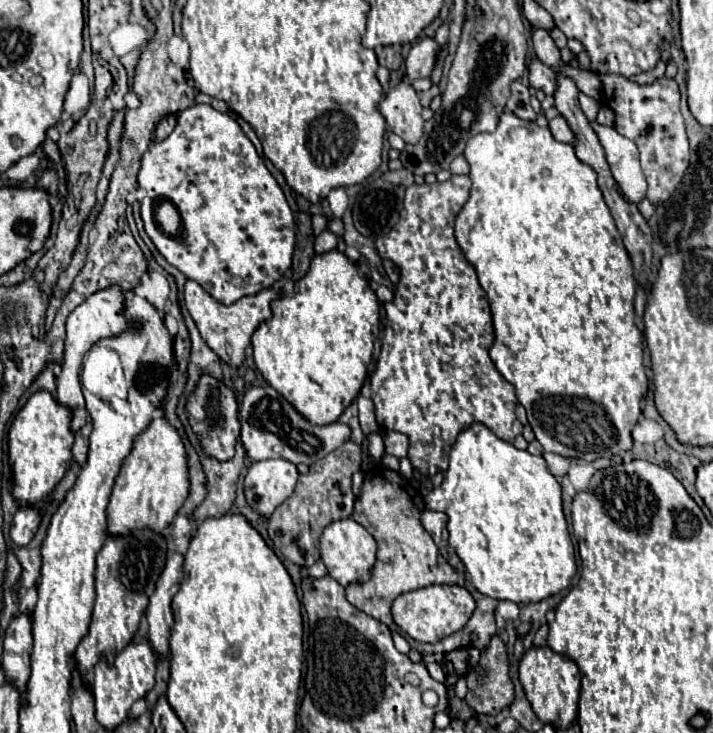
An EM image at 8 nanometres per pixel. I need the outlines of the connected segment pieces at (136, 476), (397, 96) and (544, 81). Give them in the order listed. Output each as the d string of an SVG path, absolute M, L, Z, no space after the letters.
M163 416L155 418L149 428L137 436L133 452L125 458L121 472L115 480L113 494L107 508L107 534L119 536L131 532L133 528L153 528L163 532L167 524L173 522L177 510L189 496L189 468L187 450L177 432L177 428Z
M401 82L395 86L385 98L381 100L379 106L381 114L387 120L387 128L401 136L409 144L417 144L423 132L423 108L419 104L419 96L413 90L413 86Z
M535 60L535 62L529 64L529 84L535 90L541 90L545 94L555 94L555 90L557 90L557 74L547 64Z

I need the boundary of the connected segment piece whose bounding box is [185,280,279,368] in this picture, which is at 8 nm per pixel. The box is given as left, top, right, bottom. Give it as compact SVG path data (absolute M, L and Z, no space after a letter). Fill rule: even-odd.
M187 280L185 284L185 304L187 304L187 310L189 314L193 316L193 320L197 322L199 326L199 332L201 336L205 336L205 342L209 344L209 348L219 356L223 358L223 362L227 362L229 366L233 368L239 368L243 362L245 362L245 348L251 344L251 334L255 332L255 328L269 320L271 316L271 300L275 300L279 294L273 292L273 290L261 290L253 296L243 296L239 298L237 302L225 306L221 302L217 302L207 290L203 290L197 282L193 280ZM227 344L231 350L227 350Z

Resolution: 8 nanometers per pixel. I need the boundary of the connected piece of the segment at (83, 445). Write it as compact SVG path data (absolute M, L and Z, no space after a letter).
M85 424L77 434L75 434L75 444L71 448L73 452L73 458L79 466L85 464L85 456L87 456L87 450L89 450L89 432L91 432L91 424Z

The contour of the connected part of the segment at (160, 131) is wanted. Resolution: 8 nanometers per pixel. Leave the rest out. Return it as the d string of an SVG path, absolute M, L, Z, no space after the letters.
M175 114L165 116L165 118L157 124L157 130L155 130L155 140L165 140L165 138L173 132L175 124L177 124L177 116L175 116Z

